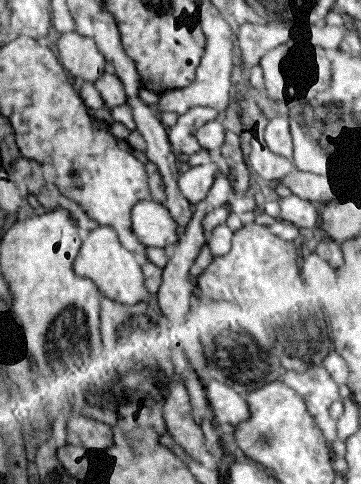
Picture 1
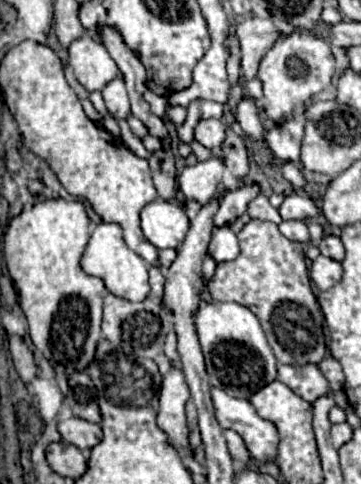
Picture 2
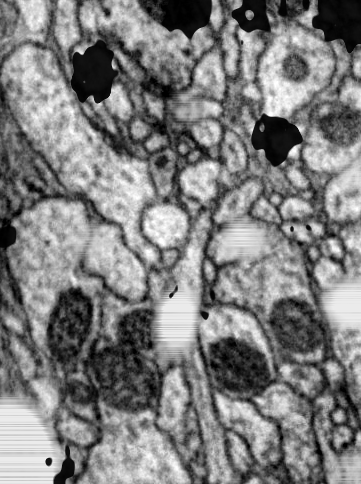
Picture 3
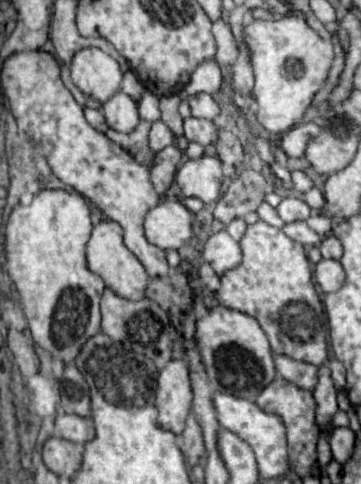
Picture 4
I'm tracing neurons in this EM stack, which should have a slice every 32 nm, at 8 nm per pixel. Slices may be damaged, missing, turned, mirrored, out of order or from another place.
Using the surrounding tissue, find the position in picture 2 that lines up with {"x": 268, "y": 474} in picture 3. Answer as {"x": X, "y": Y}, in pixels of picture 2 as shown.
{"x": 268, "y": 474}

